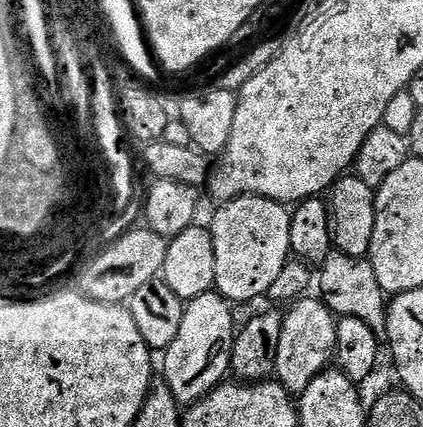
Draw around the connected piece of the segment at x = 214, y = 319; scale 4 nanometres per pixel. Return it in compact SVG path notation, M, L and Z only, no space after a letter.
M213 290L187 301L182 314L182 326L174 342L163 353L163 379L167 380L174 398L181 405L191 406L217 388L229 375L232 366L232 341L236 339L238 324L232 321L233 305Z

